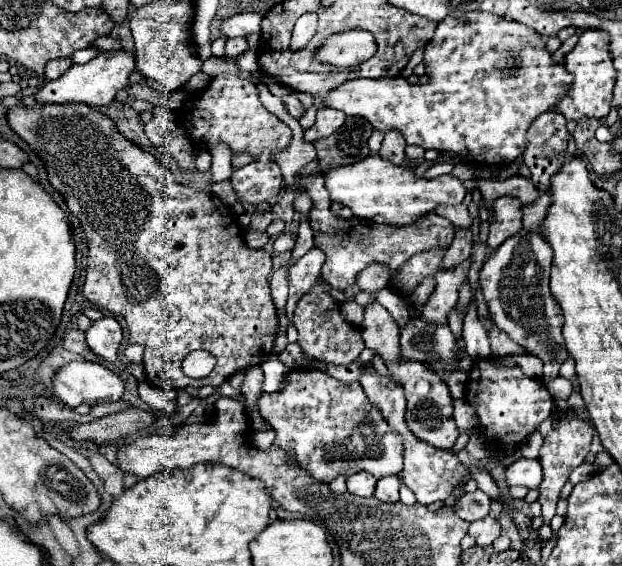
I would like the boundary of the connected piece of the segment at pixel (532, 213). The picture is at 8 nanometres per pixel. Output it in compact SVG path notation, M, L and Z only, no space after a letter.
M542 193L536 203L524 205L524 227L540 231L540 223L546 219L546 213L548 213L550 205L552 205L552 199L546 193Z

